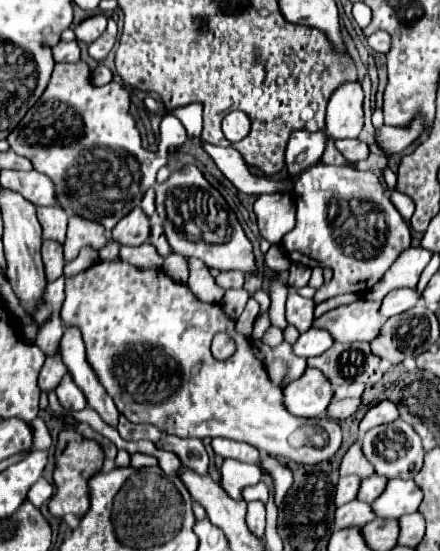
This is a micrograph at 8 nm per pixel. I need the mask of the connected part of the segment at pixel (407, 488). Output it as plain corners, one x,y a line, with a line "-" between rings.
389,479
385,491
371,503
371,509
381,519
397,519
405,513
415,513
421,503
421,491
413,481

